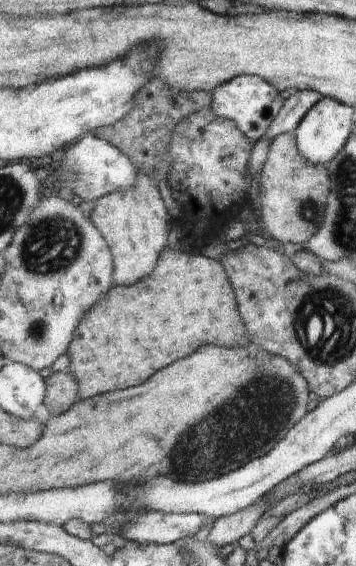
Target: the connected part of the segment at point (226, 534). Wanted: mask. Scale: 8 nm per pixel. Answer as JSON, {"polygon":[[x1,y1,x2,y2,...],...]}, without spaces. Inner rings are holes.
{"polygon":[[268,496,261,497,255,505,240,510,239,513,219,517,206,541,215,543,220,548,250,534,259,517,271,506,268,504]]}

